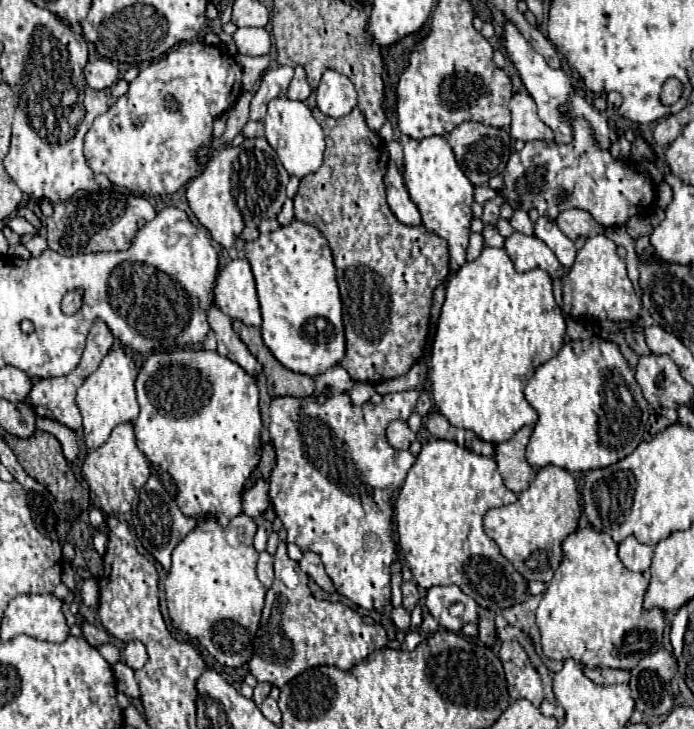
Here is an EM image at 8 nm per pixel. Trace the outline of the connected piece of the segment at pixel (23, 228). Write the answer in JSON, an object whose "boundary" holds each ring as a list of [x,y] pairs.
{"boundary":[[[14,216],[14,218],[8,218],[8,220],[6,220],[6,226],[8,226],[10,230],[14,230],[16,234],[20,234],[20,236],[22,236],[22,234],[36,234],[36,230],[32,228],[32,224],[28,224],[24,218],[16,218],[16,216]]]}

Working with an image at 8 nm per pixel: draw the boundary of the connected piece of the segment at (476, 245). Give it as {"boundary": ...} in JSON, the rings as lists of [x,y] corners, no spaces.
{"boundary":[[[472,232],[470,234],[470,244],[468,244],[468,250],[466,250],[466,258],[468,260],[476,260],[480,256],[482,248],[484,248],[484,236]]]}

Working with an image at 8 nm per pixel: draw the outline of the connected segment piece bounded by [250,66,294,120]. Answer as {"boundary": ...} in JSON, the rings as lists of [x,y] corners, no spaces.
{"boundary":[[[274,66],[262,74],[260,88],[254,94],[252,104],[250,104],[250,118],[252,120],[264,120],[268,102],[272,98],[286,94],[290,80],[292,80],[292,74],[294,74],[294,68],[290,68],[290,66]]]}

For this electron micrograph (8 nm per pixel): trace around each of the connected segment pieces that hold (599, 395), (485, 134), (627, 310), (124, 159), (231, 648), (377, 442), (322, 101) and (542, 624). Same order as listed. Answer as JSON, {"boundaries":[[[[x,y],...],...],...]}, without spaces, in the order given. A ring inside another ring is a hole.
{"boundaries":[[[[600,336],[566,342],[554,358],[534,370],[524,388],[524,394],[528,404],[538,412],[538,422],[526,448],[526,460],[534,468],[552,464],[568,472],[588,472],[616,464],[618,460],[632,454],[642,442],[644,426],[650,416],[650,404],[640,392],[634,368],[630,368],[616,342]]],[[[464,122],[456,126],[448,136],[448,144],[454,150],[460,170],[468,176],[468,180],[474,186],[488,184],[492,176],[502,174],[510,158],[510,134],[504,128],[492,128],[492,126],[484,126],[478,122]]],[[[600,234],[594,238],[588,238],[584,248],[578,250],[574,266],[568,270],[568,274],[562,278],[562,312],[566,316],[582,318],[582,320],[632,320],[640,316],[640,300],[632,288],[632,282],[626,276],[626,264],[624,260],[616,254],[616,244]]],[[[186,42],[172,48],[164,58],[142,68],[130,82],[130,88],[120,96],[106,114],[98,116],[84,140],[84,156],[94,172],[102,172],[120,188],[128,188],[144,196],[172,194],[198,174],[196,150],[212,138],[212,124],[226,114],[242,92],[242,68],[226,54],[224,48],[208,46],[202,42]]],[[[246,514],[236,516],[228,528],[218,526],[214,520],[198,526],[192,530],[172,552],[172,566],[166,578],[166,598],[168,598],[168,612],[172,622],[186,632],[188,636],[194,636],[208,652],[214,656],[222,666],[228,668],[240,668],[242,664],[252,658],[252,640],[256,636],[260,614],[264,608],[264,594],[266,588],[256,576],[256,562],[258,552],[252,546],[256,534],[256,522],[248,518]],[[230,530],[242,530],[242,536],[232,540]]],[[[420,390],[386,394],[380,404],[366,402],[362,406],[352,406],[348,394],[332,396],[324,404],[318,404],[312,396],[282,396],[274,398],[270,404],[270,436],[276,450],[276,466],[270,474],[270,500],[274,512],[288,530],[288,542],[294,542],[302,552],[316,552],[338,594],[366,610],[386,610],[390,606],[390,568],[400,556],[390,520],[394,512],[392,496],[396,496],[416,460],[408,450],[396,450],[388,444],[386,428],[392,420],[408,418],[414,412],[418,394]]],[[[326,70],[316,90],[316,102],[326,116],[340,118],[350,114],[350,110],[358,102],[358,94],[354,90],[354,84],[344,74]]],[[[578,530],[570,534],[564,544],[564,560],[548,582],[544,598],[536,610],[536,624],[542,634],[542,650],[552,660],[574,658],[588,668],[632,668],[648,654],[654,654],[662,644],[664,634],[664,612],[660,608],[644,608],[644,594],[650,580],[644,574],[628,570],[618,554],[616,542],[598,530]]]]}

